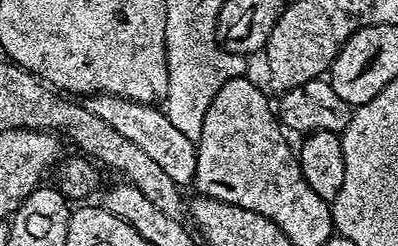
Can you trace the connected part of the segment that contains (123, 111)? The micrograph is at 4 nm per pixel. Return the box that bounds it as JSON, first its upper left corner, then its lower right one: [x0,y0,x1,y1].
[83,92,197,187]

